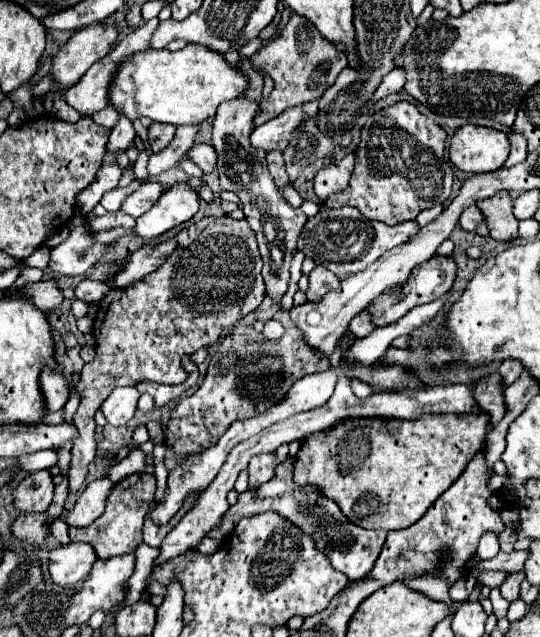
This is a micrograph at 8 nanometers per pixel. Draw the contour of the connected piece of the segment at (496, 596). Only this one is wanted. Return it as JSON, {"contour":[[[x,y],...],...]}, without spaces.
{"contour":[[[491,589],[489,599],[492,602],[494,613],[498,619],[505,617],[506,610],[509,607],[510,603],[501,596],[500,589]]]}

